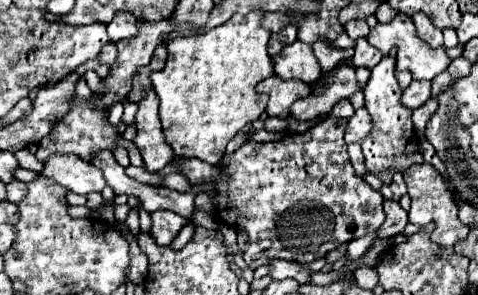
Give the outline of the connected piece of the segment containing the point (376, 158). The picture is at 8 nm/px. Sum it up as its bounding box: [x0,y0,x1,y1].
[362,49,422,183]

